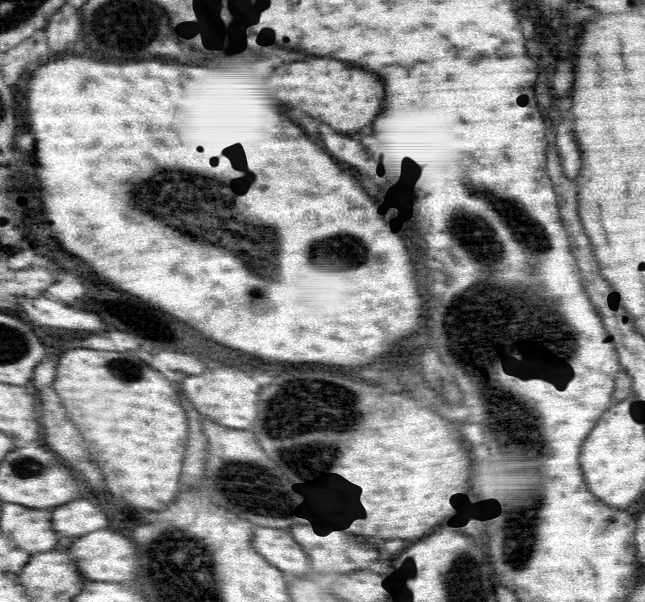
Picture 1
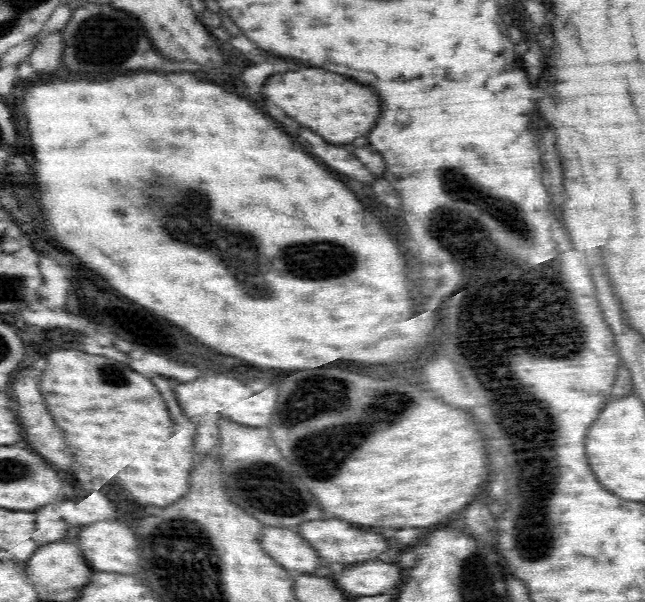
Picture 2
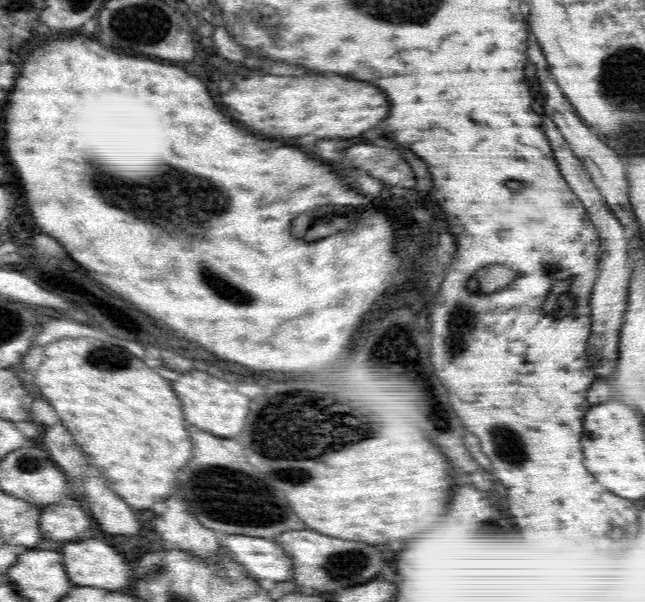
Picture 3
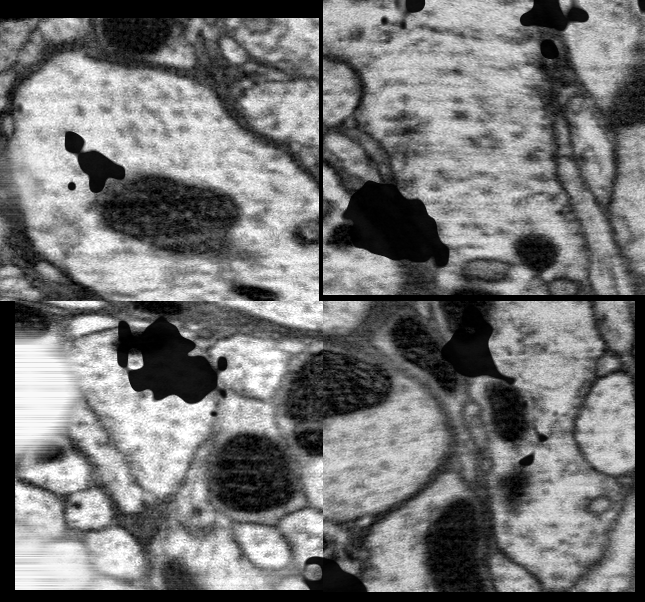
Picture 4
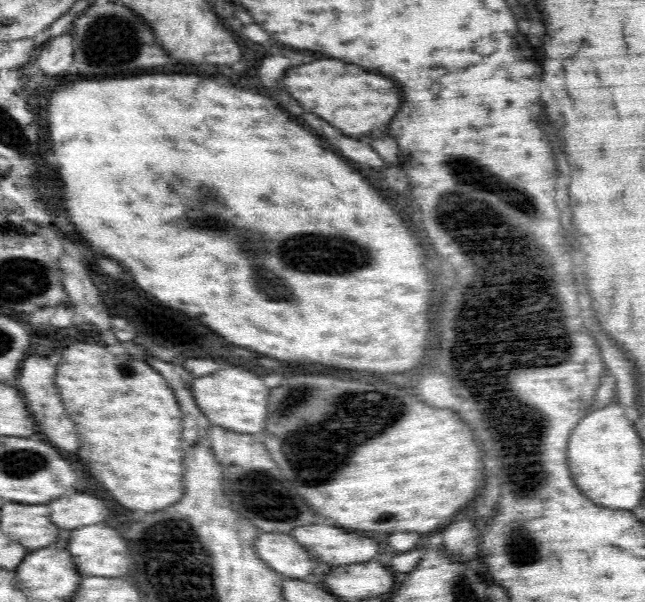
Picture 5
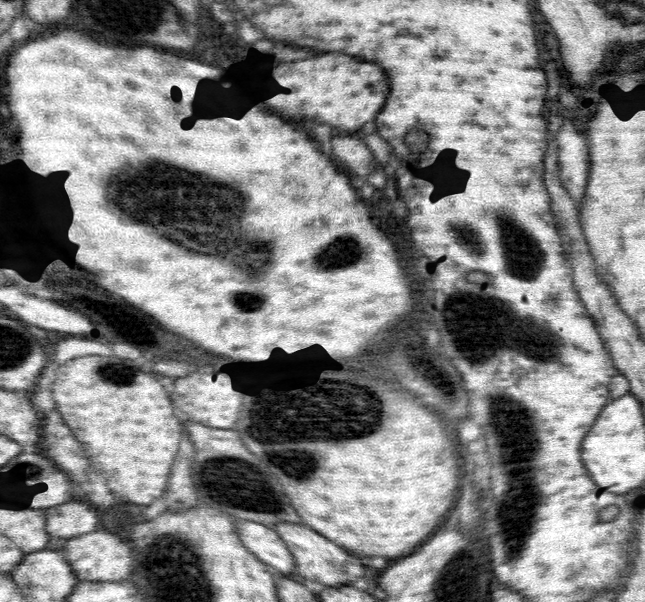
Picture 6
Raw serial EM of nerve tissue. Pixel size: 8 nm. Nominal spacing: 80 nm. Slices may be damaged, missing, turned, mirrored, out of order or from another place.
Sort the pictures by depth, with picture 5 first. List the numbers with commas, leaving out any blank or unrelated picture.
5, 2, 1, 6, 4, 3

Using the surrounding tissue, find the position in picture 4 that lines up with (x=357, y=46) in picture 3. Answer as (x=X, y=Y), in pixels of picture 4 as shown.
(x=329, y=28)

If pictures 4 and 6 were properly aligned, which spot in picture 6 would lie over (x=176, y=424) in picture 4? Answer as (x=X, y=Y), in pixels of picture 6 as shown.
(x=149, y=448)

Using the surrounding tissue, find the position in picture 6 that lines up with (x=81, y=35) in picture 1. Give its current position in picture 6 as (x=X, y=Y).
(x=69, y=21)

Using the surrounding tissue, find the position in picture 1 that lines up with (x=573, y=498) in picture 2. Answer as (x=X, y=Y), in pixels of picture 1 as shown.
(x=557, y=508)

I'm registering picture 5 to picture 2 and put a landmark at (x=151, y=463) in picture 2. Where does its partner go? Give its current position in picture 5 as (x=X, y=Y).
(x=139, y=469)

